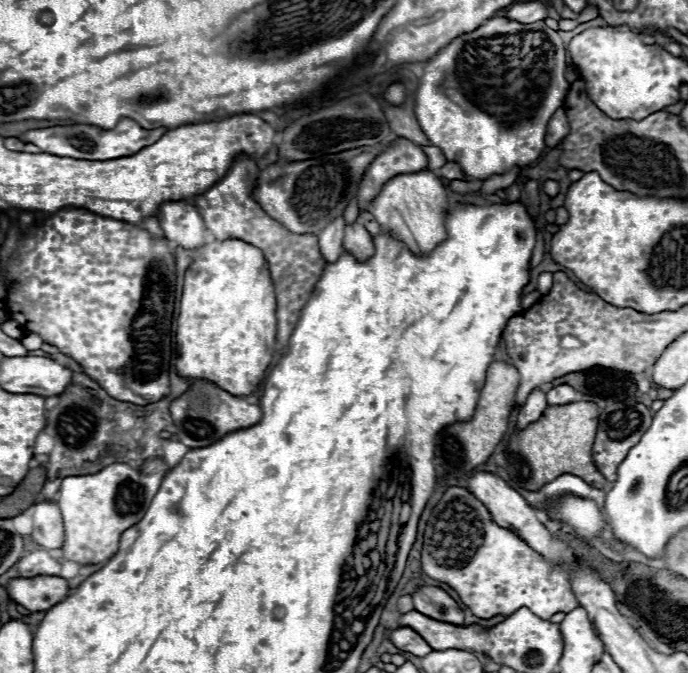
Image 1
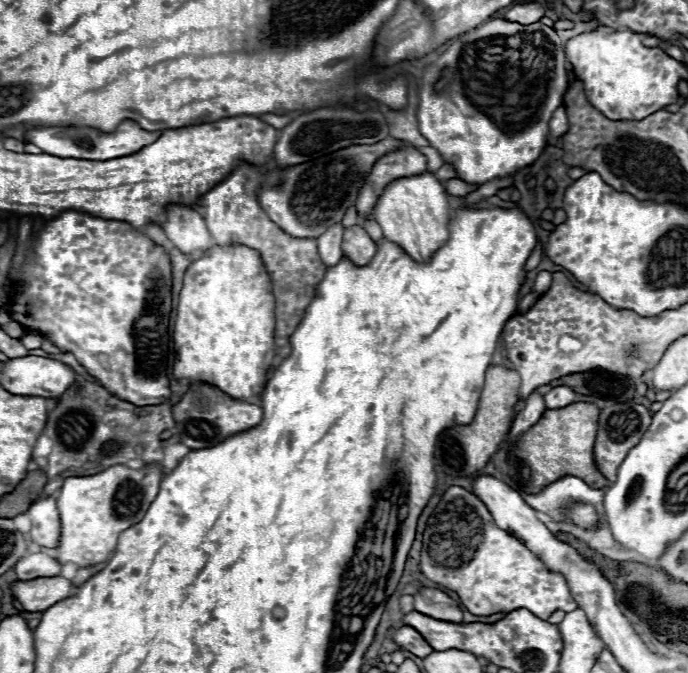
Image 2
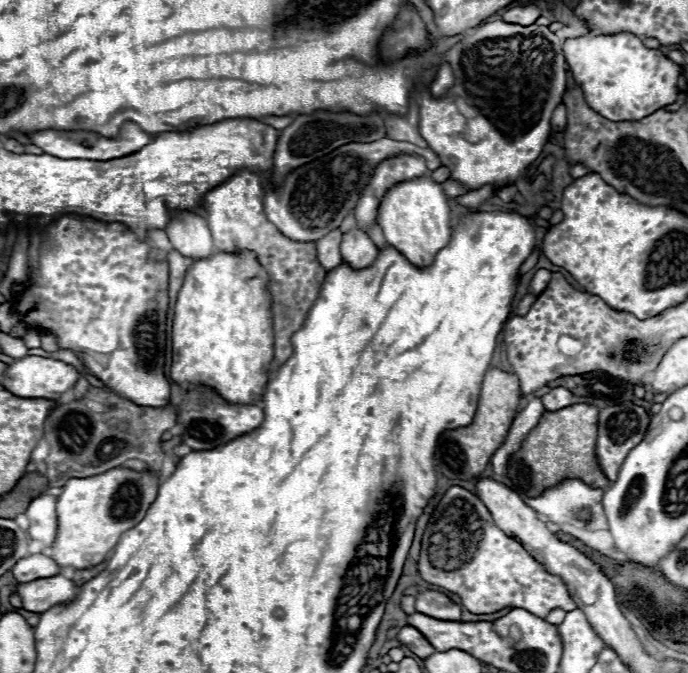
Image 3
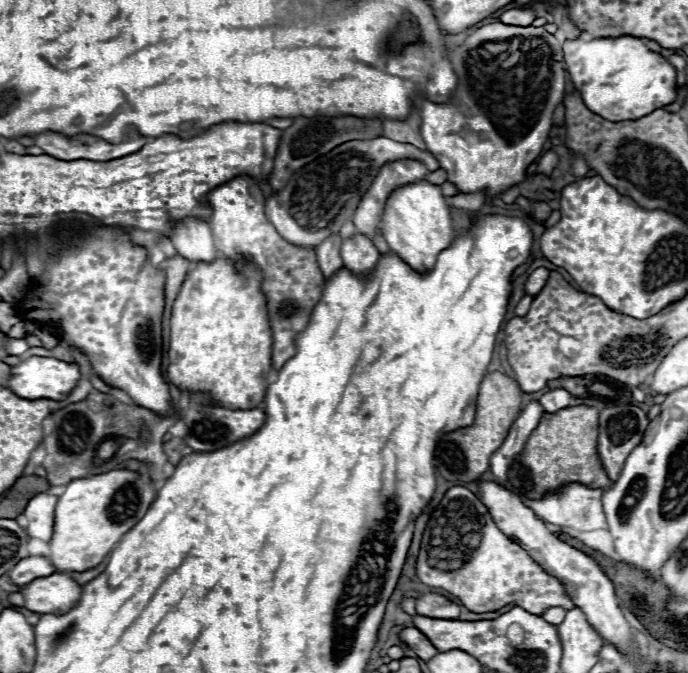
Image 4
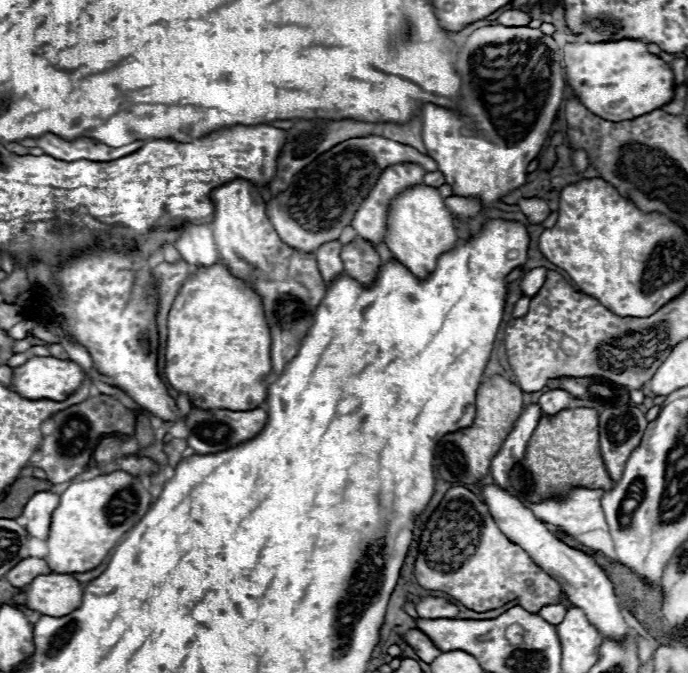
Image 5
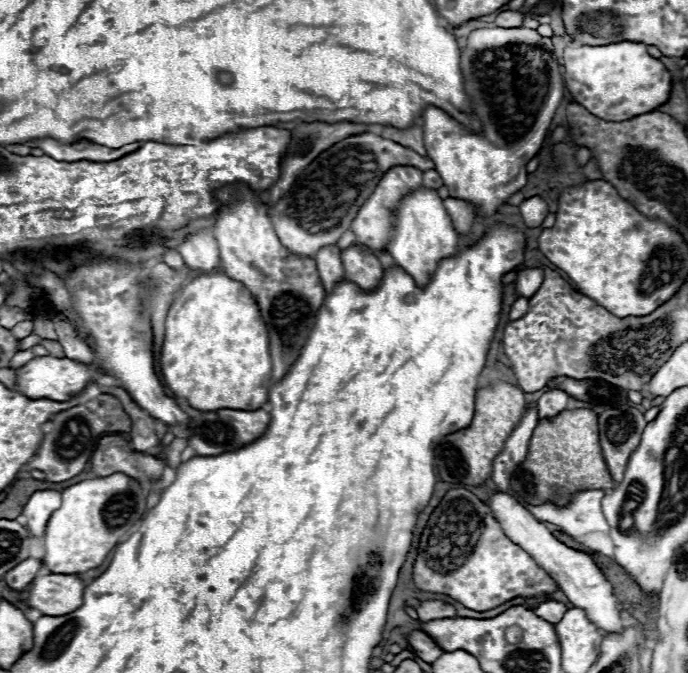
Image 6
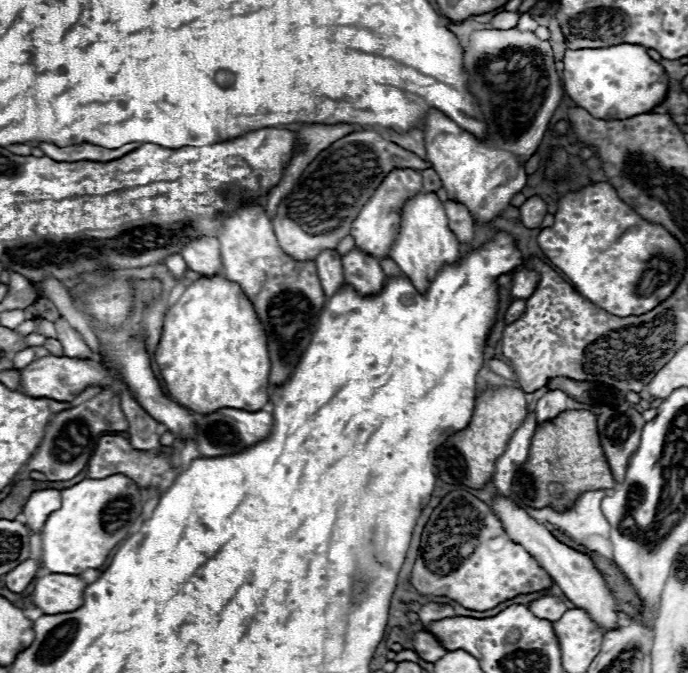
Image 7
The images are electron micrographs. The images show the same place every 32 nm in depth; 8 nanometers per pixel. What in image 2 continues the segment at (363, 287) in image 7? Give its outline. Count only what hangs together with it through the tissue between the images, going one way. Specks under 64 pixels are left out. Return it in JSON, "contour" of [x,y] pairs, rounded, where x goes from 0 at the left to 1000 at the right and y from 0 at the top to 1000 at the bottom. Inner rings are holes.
{"contour":[[[512,336],[500,345],[497,377],[517,395],[532,395],[547,380],[547,363],[526,336]]]}

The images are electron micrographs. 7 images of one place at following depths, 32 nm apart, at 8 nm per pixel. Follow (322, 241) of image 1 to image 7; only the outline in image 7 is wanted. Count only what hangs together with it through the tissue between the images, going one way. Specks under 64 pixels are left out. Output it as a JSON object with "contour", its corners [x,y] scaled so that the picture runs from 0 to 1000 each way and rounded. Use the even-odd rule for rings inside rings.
{"contour":[[[471,371],[459,383],[459,398],[465,410],[468,431],[474,443],[483,443],[494,425],[500,425],[500,404],[497,404],[497,386],[488,371]]]}

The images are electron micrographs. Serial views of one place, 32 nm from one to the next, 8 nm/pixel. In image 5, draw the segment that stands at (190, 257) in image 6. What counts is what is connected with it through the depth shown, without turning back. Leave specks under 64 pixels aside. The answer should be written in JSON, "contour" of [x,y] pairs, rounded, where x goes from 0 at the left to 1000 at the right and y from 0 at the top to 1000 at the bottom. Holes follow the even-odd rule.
{"contour":[[[302,336],[270,339],[262,357],[256,360],[256,371],[276,395],[285,395],[285,398],[311,395],[320,386],[308,342]]]}

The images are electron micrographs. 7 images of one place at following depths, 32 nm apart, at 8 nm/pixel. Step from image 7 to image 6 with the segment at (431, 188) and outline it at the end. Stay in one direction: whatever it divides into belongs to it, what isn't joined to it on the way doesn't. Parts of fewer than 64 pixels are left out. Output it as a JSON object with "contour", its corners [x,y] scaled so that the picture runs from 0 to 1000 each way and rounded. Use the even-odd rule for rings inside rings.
{"contour":[[[619,253],[613,267],[616,267],[613,270],[616,279],[625,279],[625,282],[637,282],[642,276],[642,264],[640,264],[640,259],[634,253]]]}

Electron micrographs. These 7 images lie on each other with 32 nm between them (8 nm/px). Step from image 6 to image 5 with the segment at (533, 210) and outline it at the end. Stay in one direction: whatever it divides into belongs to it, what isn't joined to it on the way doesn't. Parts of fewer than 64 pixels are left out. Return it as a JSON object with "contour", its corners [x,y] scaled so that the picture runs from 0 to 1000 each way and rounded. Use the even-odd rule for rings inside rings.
{"contour":[[[759,294],[753,306],[756,306],[759,318],[765,321],[767,333],[788,333],[794,327],[794,321],[799,318],[797,303],[785,294]]]}

